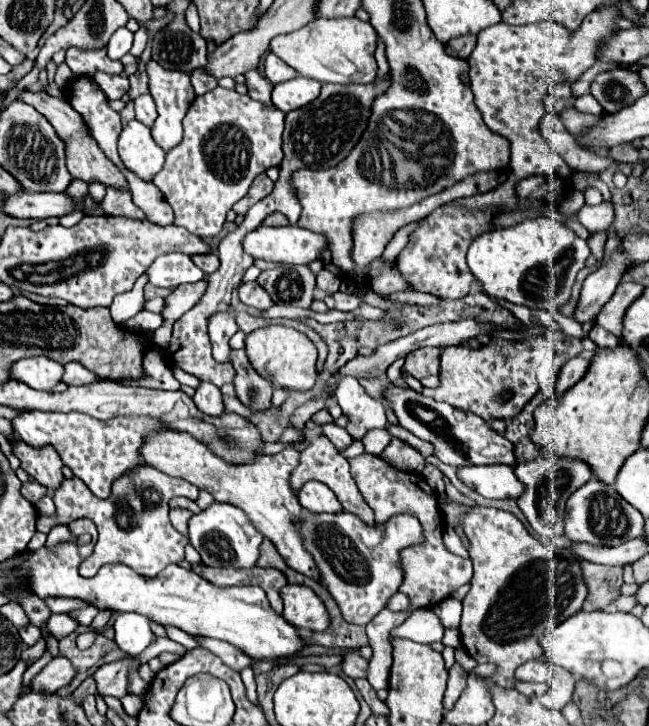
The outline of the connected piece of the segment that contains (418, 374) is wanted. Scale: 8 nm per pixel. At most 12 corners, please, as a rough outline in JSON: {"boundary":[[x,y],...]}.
{"boundary":[[422,347],[406,357],[414,379],[438,375],[440,347]]}

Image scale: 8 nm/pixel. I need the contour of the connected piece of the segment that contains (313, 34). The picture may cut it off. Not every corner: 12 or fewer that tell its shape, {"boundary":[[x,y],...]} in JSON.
{"boundary":[[318,17],[270,51],[320,83],[372,83],[374,27]]}

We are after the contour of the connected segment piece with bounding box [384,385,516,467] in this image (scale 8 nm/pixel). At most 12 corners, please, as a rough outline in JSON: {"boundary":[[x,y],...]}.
{"boundary":[[388,387],[398,423],[454,467],[512,465],[514,445],[470,411]]}

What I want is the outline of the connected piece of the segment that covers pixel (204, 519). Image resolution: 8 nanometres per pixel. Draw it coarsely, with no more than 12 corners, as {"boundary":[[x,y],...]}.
{"boundary":[[214,503],[188,523],[208,567],[250,569],[262,533],[234,505]]}

